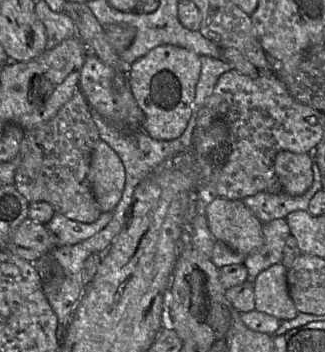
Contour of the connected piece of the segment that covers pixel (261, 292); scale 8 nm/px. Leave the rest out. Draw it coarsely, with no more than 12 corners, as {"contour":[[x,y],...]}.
{"contour":[[278,263],[253,282],[255,310],[280,320],[299,311]]}

